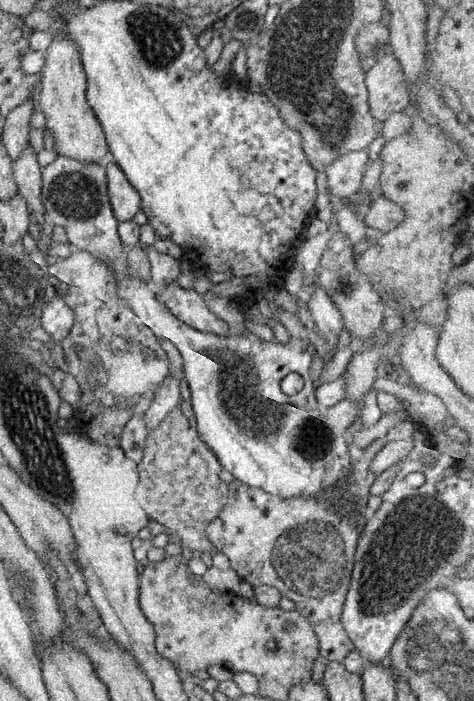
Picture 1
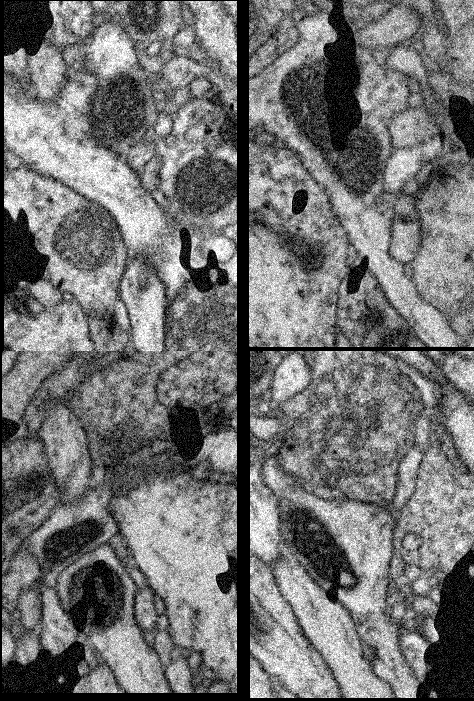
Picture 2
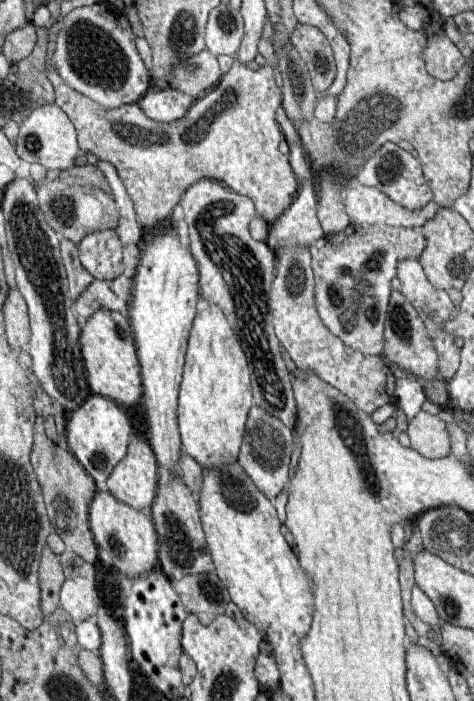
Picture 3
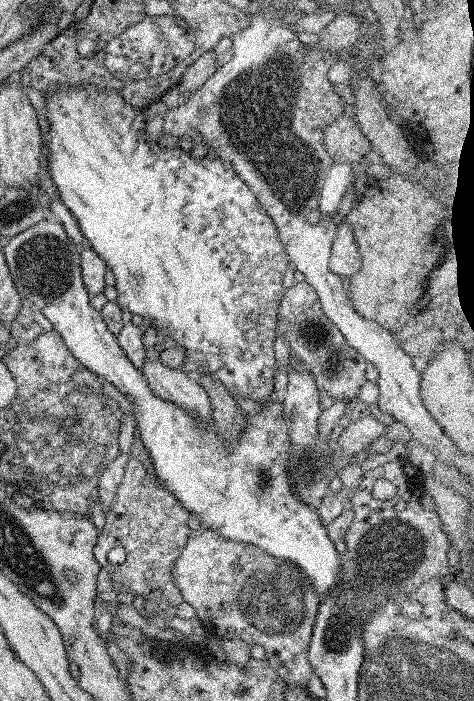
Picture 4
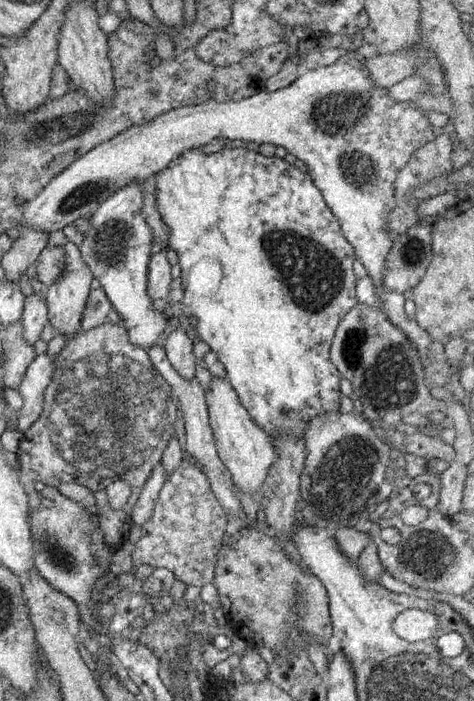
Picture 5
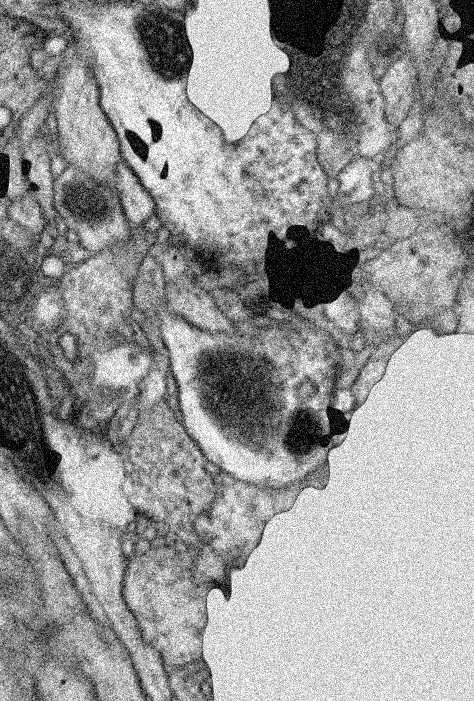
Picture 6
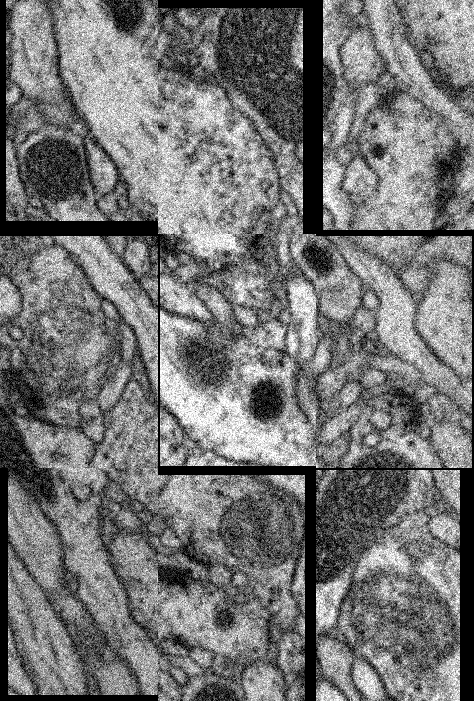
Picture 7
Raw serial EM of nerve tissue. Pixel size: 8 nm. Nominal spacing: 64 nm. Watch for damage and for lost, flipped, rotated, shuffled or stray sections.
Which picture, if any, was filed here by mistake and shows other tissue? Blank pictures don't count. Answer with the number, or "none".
3

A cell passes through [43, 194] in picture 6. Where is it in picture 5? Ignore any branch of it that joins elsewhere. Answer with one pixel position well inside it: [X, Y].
[67, 298]

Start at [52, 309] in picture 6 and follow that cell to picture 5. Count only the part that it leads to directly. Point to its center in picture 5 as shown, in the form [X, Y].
[39, 375]

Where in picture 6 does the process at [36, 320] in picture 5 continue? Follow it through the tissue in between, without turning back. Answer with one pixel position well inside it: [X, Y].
[26, 211]

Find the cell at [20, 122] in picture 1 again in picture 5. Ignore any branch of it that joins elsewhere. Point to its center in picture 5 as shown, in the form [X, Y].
[27, 250]

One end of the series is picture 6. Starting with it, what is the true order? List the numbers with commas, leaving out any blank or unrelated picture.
6, 1, 7, 4, 2, 5

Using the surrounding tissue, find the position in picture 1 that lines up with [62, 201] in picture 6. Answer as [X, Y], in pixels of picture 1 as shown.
[48, 195]

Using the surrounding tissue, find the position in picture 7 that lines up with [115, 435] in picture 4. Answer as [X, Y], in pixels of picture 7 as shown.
[116, 355]

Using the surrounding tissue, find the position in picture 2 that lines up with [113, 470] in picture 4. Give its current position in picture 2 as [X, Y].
[409, 454]

